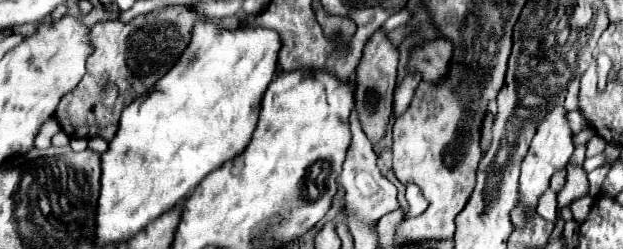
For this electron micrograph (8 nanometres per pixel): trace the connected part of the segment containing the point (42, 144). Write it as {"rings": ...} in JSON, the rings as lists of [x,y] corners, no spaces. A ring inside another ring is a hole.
{"rings":[[[50,117],[41,127],[37,137],[35,138],[35,147],[45,149],[51,146],[53,136],[61,130],[60,125],[55,117]]]}

